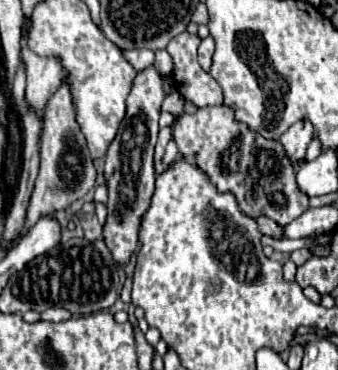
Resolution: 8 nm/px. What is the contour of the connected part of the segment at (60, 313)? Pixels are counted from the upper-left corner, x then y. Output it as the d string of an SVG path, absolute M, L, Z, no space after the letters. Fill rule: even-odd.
M48 308L42 312L42 320L46 322L66 322L70 318L70 312L64 308Z

